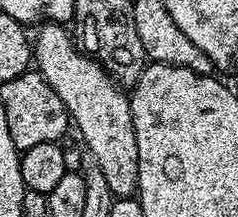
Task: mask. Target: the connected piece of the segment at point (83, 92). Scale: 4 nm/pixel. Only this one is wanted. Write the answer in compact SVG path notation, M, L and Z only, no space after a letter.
M47 23L40 29L43 30L33 37L33 61L37 72L47 80L49 87L53 87L53 91L57 91L57 95L61 95L68 118L73 119L74 128L76 125L83 132L82 144L98 160L113 197L134 198L139 191L139 152L137 135L133 131L130 96L116 85L94 56L84 52L76 42L76 46L71 42L62 24Z

